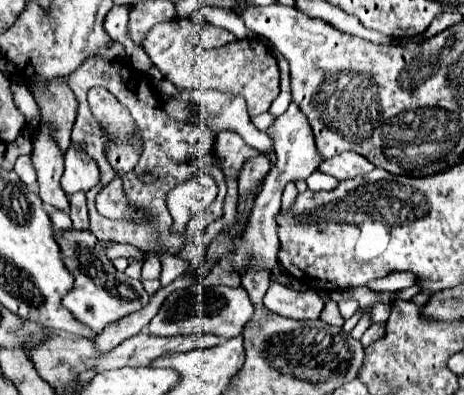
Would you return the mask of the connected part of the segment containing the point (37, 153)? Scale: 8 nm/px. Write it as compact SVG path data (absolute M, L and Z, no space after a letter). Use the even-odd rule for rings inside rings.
M43 125L33 141L33 165L39 177L39 197L45 205L69 211L69 199L61 189L63 175L63 155L59 153L55 141L49 137L49 129Z

